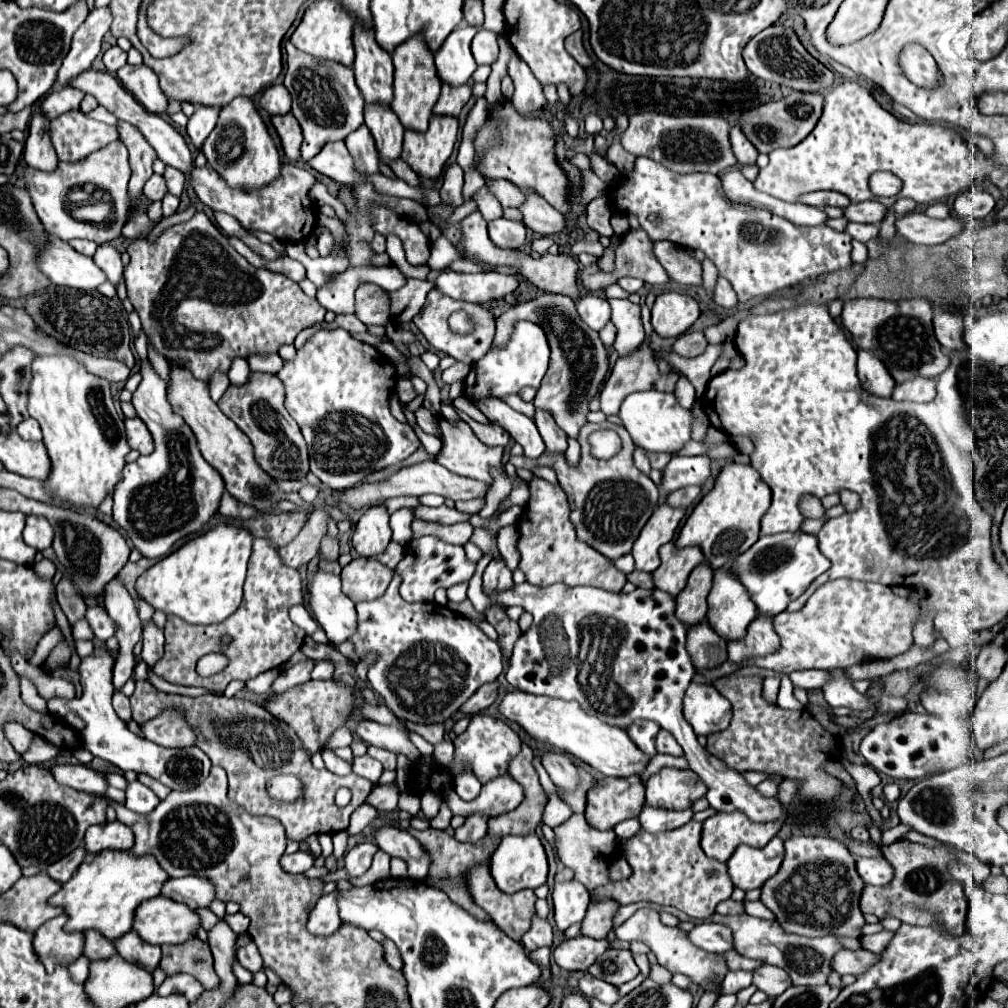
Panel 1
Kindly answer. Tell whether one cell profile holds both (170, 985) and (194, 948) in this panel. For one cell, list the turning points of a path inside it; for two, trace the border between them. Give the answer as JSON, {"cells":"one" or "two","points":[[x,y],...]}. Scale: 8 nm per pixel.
{"cells":"two","points":[[167,976],[179,973],[192,975],[206,990]]}

